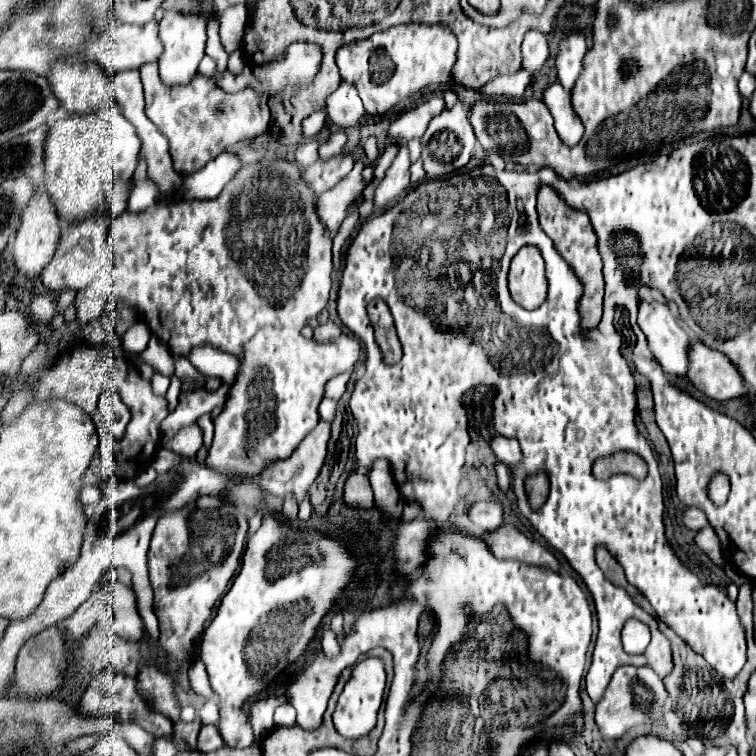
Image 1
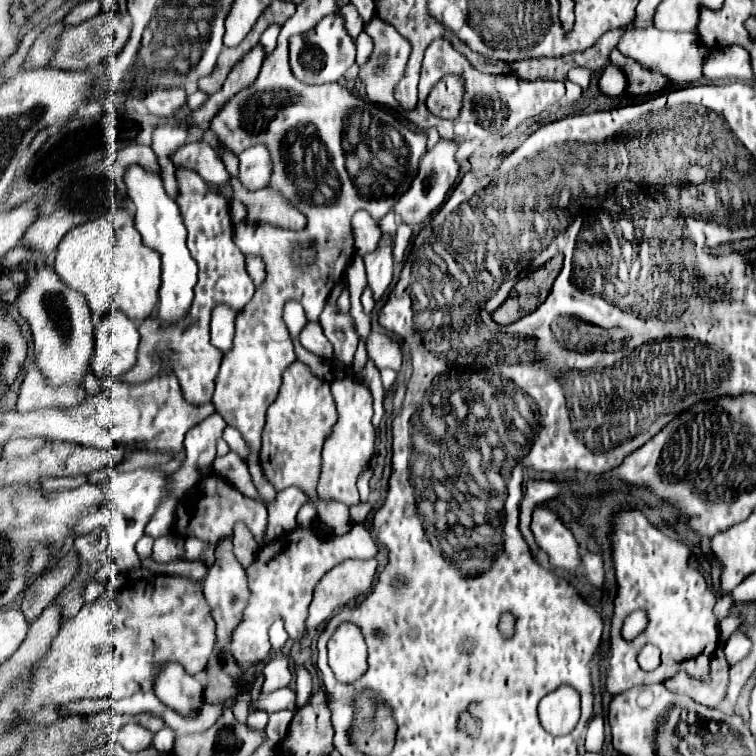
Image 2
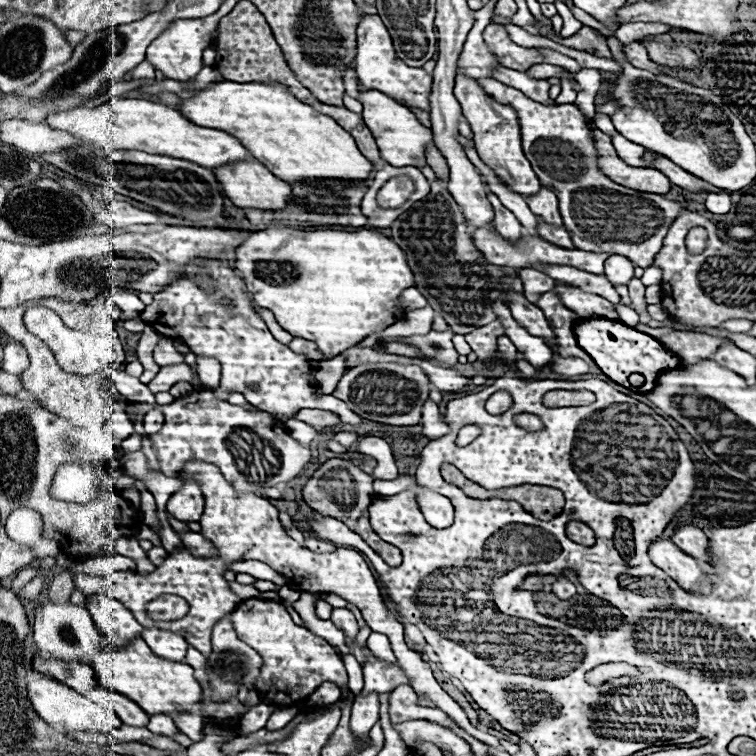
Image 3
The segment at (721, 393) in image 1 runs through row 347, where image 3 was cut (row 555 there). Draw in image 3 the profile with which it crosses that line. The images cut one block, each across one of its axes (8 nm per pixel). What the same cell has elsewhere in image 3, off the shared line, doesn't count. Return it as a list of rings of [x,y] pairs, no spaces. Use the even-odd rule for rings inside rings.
[[[692,524],[680,526],[674,532],[672,542],[678,548],[682,548],[686,554],[690,554],[690,556],[694,556],[698,560],[708,560],[708,554],[706,554],[706,550],[708,550],[708,538],[706,538],[706,534],[704,534],[702,528],[692,526]]]

